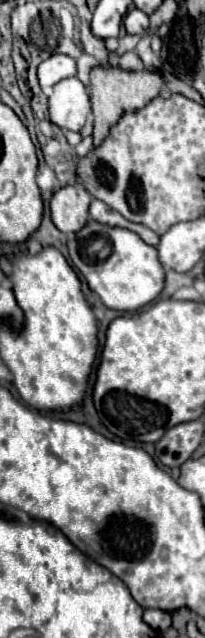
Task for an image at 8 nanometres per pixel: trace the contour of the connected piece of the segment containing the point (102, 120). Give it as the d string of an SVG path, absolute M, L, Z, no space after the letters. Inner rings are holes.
M94 68L90 74L90 92L92 92L92 112L94 112L94 146L102 146L110 128L126 114L136 112L148 106L154 98L160 96L162 78L158 72L124 72L120 68Z

